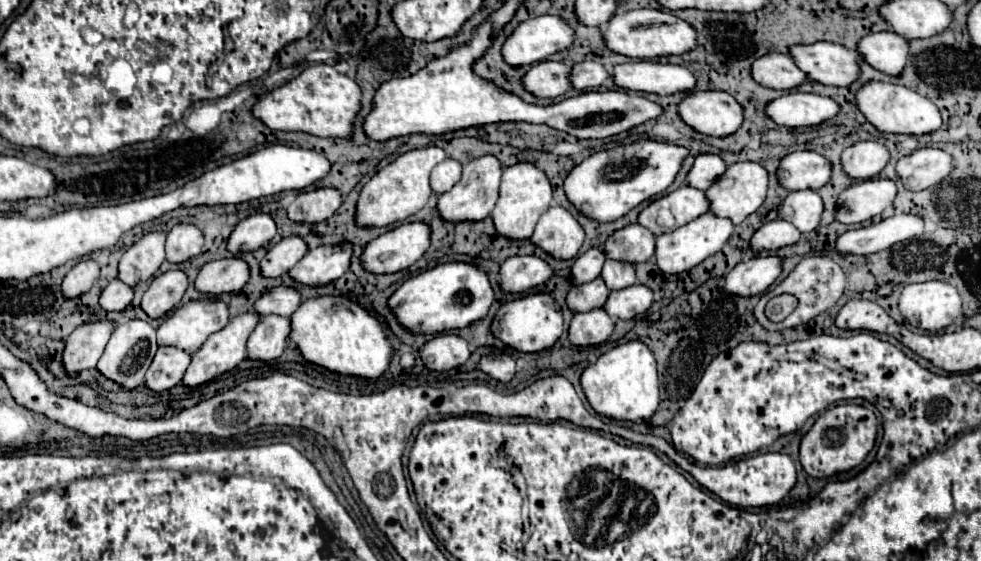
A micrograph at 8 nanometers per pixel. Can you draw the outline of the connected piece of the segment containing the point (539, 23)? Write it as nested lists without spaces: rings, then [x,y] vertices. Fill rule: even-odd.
[[[535,16],[521,22],[503,42],[501,56],[511,66],[535,64],[565,50],[573,42],[573,30],[559,16]]]

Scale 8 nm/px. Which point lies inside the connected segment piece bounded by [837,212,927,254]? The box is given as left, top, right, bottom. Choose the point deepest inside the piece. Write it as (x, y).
(901, 226)

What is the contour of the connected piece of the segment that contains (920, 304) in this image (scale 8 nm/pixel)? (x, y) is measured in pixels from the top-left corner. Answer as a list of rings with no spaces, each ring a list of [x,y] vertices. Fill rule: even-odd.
[[[947,282],[909,284],[899,298],[899,310],[915,328],[935,332],[961,316],[961,296]]]

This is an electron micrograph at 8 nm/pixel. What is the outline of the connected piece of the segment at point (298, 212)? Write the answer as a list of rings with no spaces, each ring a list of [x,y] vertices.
[[[313,188],[303,190],[295,196],[295,202],[287,206],[287,216],[295,222],[317,224],[333,216],[333,212],[341,206],[343,194],[337,188]]]

